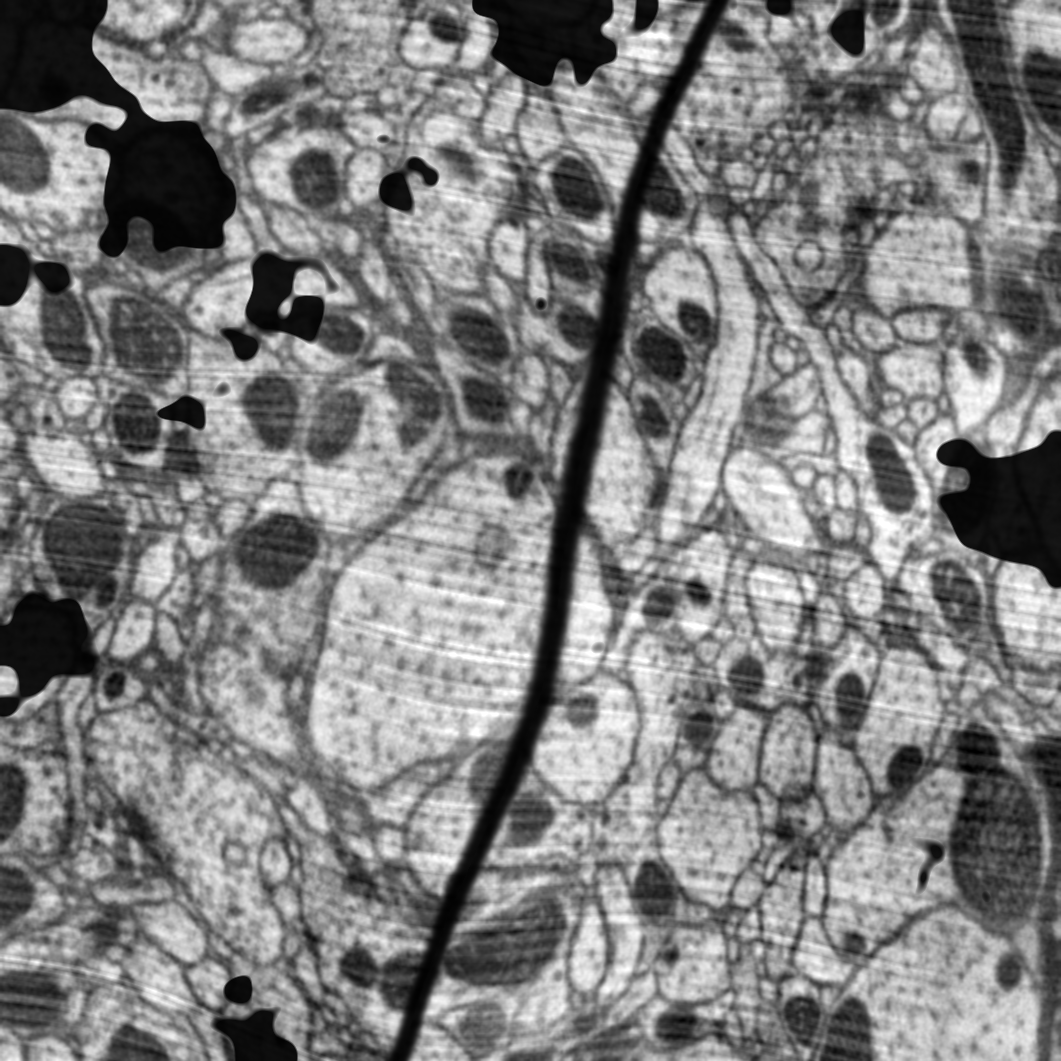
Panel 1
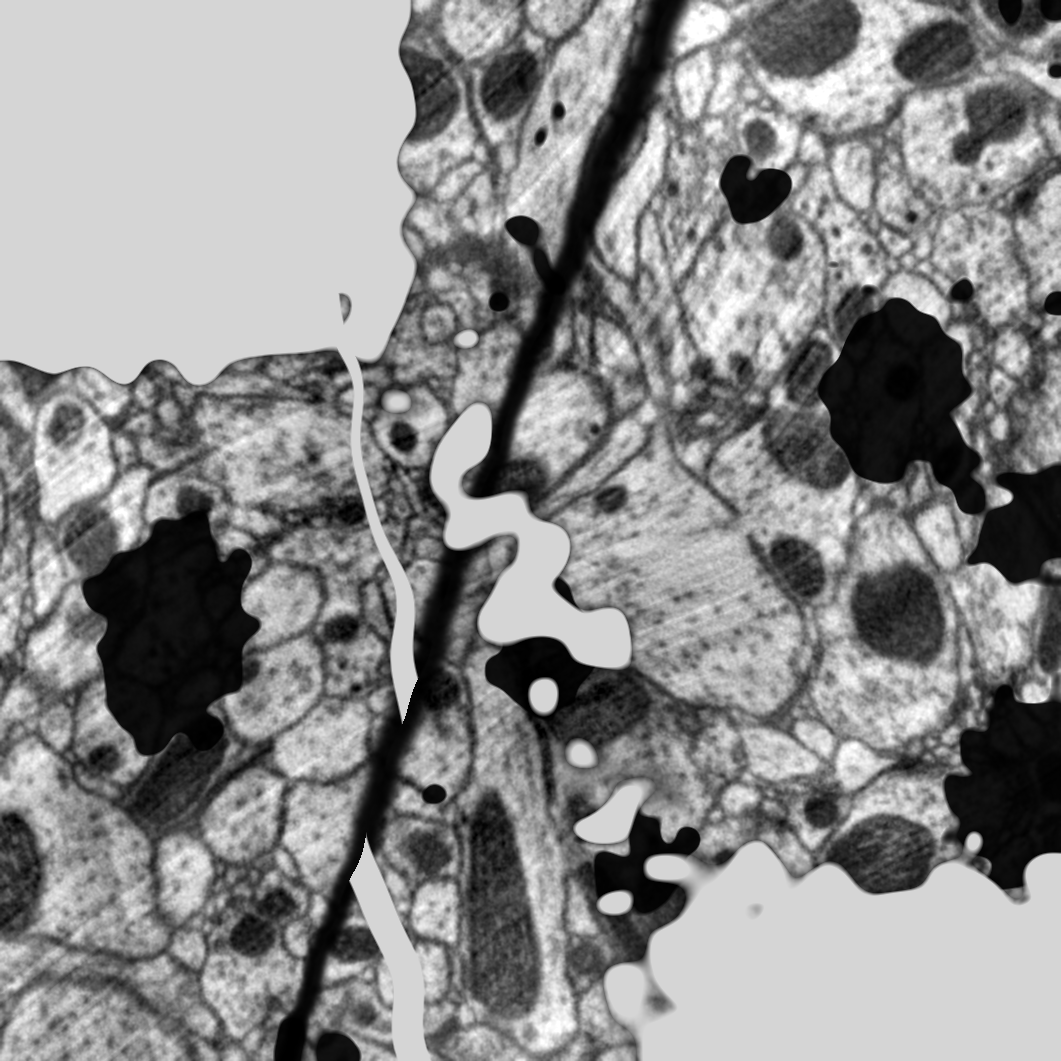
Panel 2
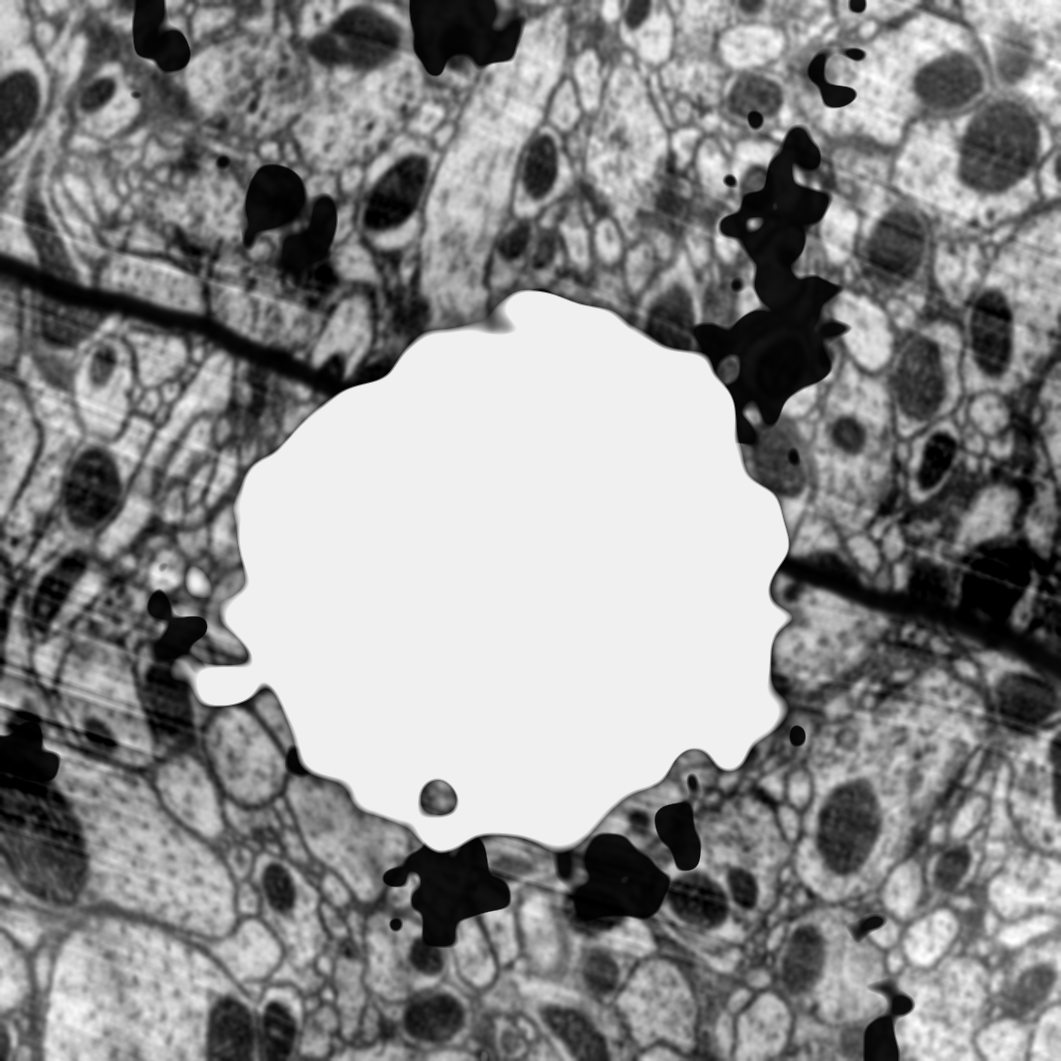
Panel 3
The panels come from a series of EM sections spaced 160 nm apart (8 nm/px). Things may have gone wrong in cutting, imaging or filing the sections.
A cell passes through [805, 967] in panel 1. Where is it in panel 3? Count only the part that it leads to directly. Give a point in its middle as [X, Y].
[253, 956]

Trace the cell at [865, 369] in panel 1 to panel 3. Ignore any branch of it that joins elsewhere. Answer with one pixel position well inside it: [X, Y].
[209, 390]

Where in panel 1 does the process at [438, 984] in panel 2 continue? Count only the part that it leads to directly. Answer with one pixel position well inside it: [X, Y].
[626, 936]

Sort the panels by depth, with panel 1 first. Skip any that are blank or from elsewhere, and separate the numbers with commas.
1, 3, 2

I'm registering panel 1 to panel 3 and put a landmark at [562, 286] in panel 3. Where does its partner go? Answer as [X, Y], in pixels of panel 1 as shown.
[556, 278]

